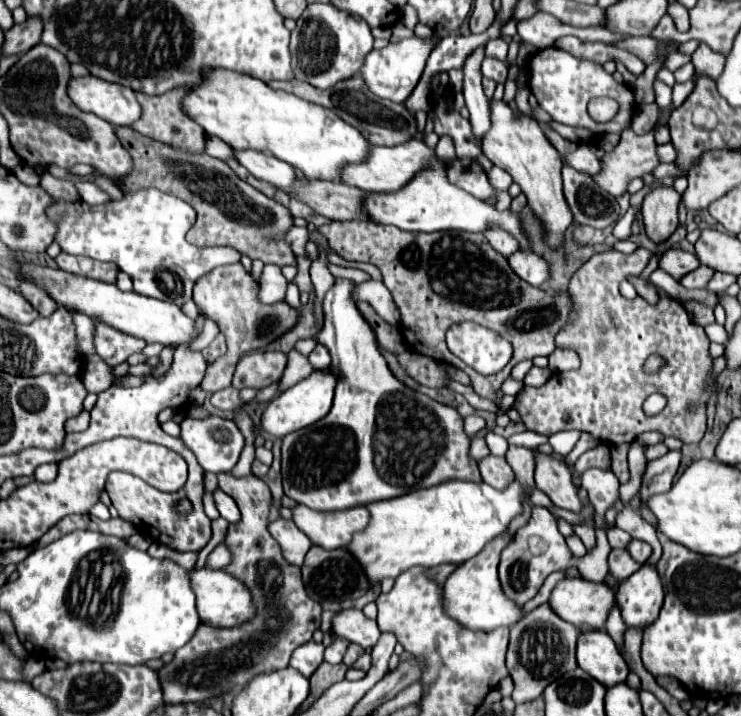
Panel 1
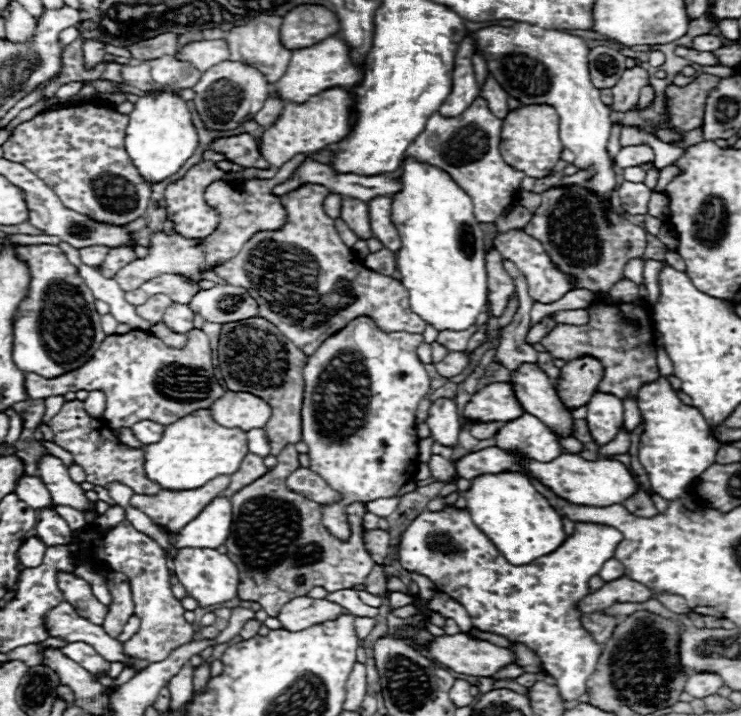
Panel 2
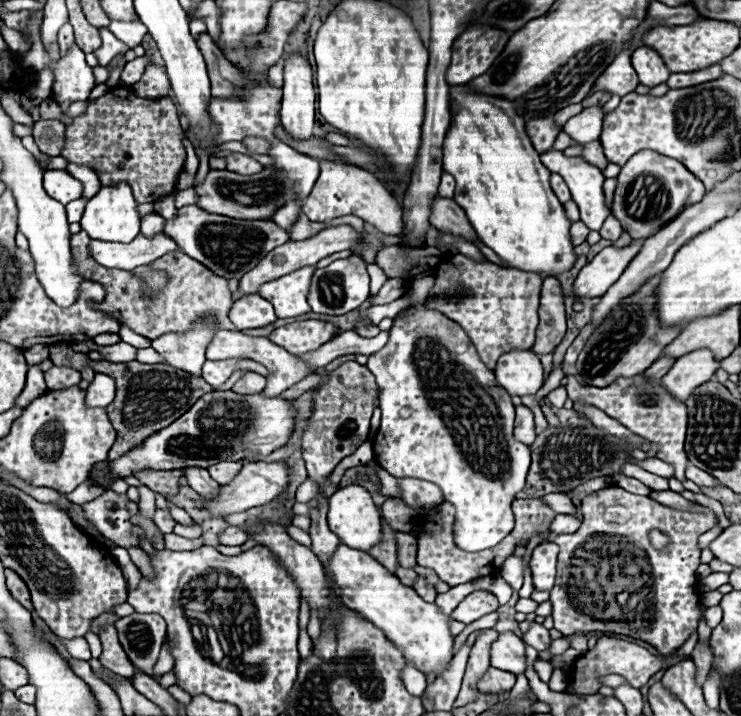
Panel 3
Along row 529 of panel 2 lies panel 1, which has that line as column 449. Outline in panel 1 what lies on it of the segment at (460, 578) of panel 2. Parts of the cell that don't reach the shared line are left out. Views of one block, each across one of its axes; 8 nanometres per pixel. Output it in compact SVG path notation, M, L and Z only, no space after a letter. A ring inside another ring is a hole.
M336 278L334 286L324 296L324 328L318 340L328 348L332 356L330 370L338 376L334 404L322 420L292 432L282 440L284 494L312 510L330 512L396 498L452 478L480 482L478 466L468 458L470 438L462 428L462 416L454 408L414 392L394 378L378 350L372 326L356 306L354 288L356 284L352 280ZM506 532L500 534L498 538L488 542L488 546L484 546L484 550L480 554L476 554L476 558L470 558L468 562L460 564L456 568L456 572L452 572L448 576L448 580L444 584L444 608L450 618L458 620L460 624L464 624L472 630L496 630L500 626L510 628L518 622L518 618L524 616L524 606L512 602L502 592L498 572L496 572L498 554L508 542L510 542L510 536Z

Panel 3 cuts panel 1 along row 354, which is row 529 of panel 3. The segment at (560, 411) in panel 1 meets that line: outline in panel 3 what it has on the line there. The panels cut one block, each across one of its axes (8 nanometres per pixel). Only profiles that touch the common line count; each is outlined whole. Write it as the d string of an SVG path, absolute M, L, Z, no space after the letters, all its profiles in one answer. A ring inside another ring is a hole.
M618 486L602 488L582 502L584 522L574 534L560 534L554 542L560 546L556 584L550 592L554 628L564 636L574 632L612 632L626 634L652 644L660 654L676 652L700 624L700 596L696 590L696 568L700 566L698 536L718 524L718 516L700 506L700 512L666 508L648 496L630 494ZM650 530L662 530L670 536L666 552L658 552L648 542Z

